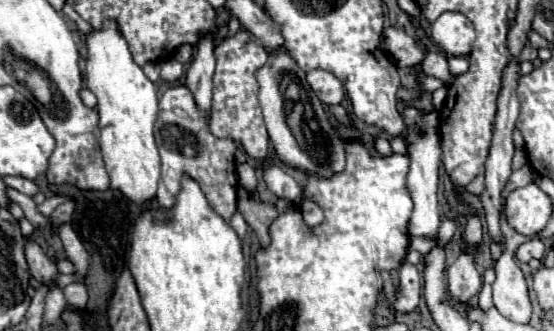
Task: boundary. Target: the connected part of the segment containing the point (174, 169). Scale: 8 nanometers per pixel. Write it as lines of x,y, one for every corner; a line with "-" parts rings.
181,84
171,86
161,96
159,116
155,124
155,140
157,140
161,162
163,162
161,182
159,182
159,192
157,192
159,208
163,210
173,208
183,176
191,176
203,188
211,208
219,216
223,216
223,220
229,222
231,216
237,212
237,174
235,174
237,146
233,140
221,140
209,132
207,120
197,110
193,94
185,86

